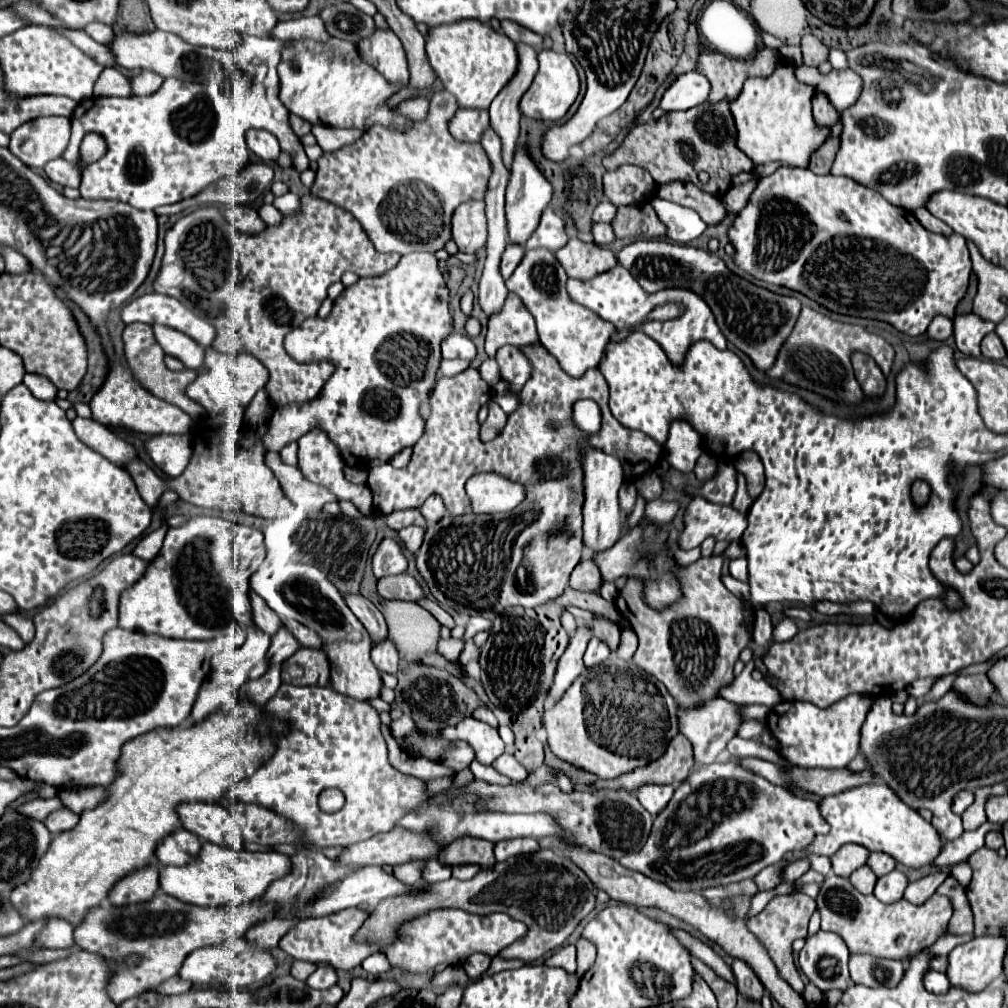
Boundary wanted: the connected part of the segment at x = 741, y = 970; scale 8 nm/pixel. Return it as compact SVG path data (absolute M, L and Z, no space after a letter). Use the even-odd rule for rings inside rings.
M734 961L732 963L732 973L734 973L734 979L736 979L738 993L744 995L750 1001L760 1003L762 995L764 995L764 987L762 987L760 979L754 975L754 971L750 971L742 961Z

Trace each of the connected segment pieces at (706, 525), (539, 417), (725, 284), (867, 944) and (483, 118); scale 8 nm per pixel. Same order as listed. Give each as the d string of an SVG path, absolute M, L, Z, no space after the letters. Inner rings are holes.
M696 495L688 507L684 509L684 531L678 535L676 539L676 545L680 549L694 549L694 547L700 547L702 541L706 537L714 537L716 541L736 541L742 537L746 529L746 515L738 513L736 509L728 507L728 505L718 505L718 503L710 503L706 501L704 497Z
M538 345L524 347L526 355L534 363L534 375L526 383L526 387L518 393L522 399L516 413L508 415L506 433L498 435L490 443L482 443L478 437L480 423L478 411L486 403L486 393L490 393L488 383L480 377L478 369L468 367L466 371L454 377L440 377L434 385L430 397L430 417L426 419L426 429L420 441L414 445L414 455L408 467L395 469L389 463L370 468L368 487L374 493L374 505L380 513L392 513L394 509L420 507L430 495L440 495L444 499L446 509L452 515L446 515L440 523L428 527L424 535L422 549L416 555L416 567L430 567L430 571L420 571L424 581L428 583L434 599L448 611L464 613L464 615L482 615L494 619L506 607L522 605L522 607L538 607L546 601L552 601L562 595L566 589L570 571L578 565L584 543L582 543L582 503L584 503L584 483L582 483L582 449L598 449L608 455L614 455L624 469L624 479L634 481L646 471L652 471L662 455L662 447L642 431L626 431L608 409L608 387L606 379L598 369L588 371L582 379L568 379L568 375L558 367L556 359L550 359L546 351ZM580 399L592 399L600 405L602 411L602 427L598 433L588 435L580 431L572 419L572 405ZM476 473L498 473L506 479L514 479L526 485L526 503L516 507L512 515L464 515L468 513L470 499L466 495L466 481Z
M638 239L622 247L616 259L618 265L626 267L648 293L668 287L688 287L702 295L726 341L746 353L758 371L768 371L774 365L776 353L794 329L794 321L800 313L800 301L796 297L782 297L736 277L726 269L722 259L704 249L662 239Z
M828 875L816 895L816 911L822 917L822 931L838 933L850 953L868 953L884 959L904 959L924 947L930 947L938 937L946 933L952 917L952 901L940 893L934 893L922 905L912 905L906 899L896 903L882 903L874 895L858 893L848 879Z
M458 109L454 113L454 117L448 121L448 129L452 133L452 137L460 139L460 141L480 141L482 131L486 131L486 127L490 123L490 117L486 115L486 109L482 111L474 111L474 109Z

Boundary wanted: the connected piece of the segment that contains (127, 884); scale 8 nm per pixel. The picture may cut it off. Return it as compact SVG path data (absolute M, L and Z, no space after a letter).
M150 863L142 869L136 869L134 875L126 875L114 883L108 893L112 905L130 905L148 901L158 891L158 865Z

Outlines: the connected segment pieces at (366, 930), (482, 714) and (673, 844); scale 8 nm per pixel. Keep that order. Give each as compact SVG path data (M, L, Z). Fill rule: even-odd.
M540 849L528 855L498 861L492 869L480 869L478 875L474 875L470 881L450 877L438 883L424 883L418 895L398 895L384 899L372 909L370 919L362 925L356 939L386 945L394 941L396 929L406 919L414 919L422 915L422 911L440 907L456 907L474 915L506 913L512 919L522 921L528 927L528 933L524 935L524 939L520 939L520 943L506 947L500 957L522 959L530 963L552 951L554 947L560 947L576 929L576 925L596 907L596 885L584 875L578 865L574 865L564 855L552 849Z
M478 707L478 709L472 713L472 717L474 717L474 719L480 719L480 721L492 725L492 727L498 727L498 721L496 721L494 713L492 713L488 707Z
M734 761L714 763L692 771L674 791L674 799L654 817L654 825L646 845L632 855L620 859L624 867L644 873L676 891L700 891L706 887L738 883L756 877L764 867L778 863L786 851L800 851L818 833L826 833L826 821L818 815L818 805L798 797L784 787L774 787L750 771L742 771Z

